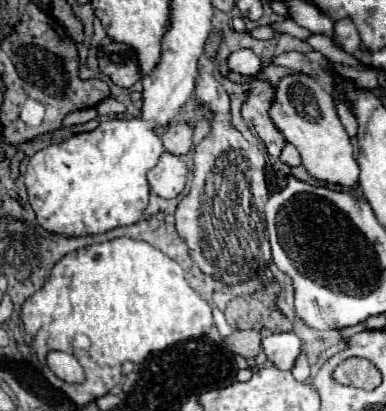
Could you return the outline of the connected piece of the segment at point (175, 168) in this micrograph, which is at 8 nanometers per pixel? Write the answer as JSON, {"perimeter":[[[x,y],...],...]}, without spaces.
{"perimeter":[[[162,153],[160,161],[148,171],[150,191],[164,199],[172,199],[184,189],[186,175],[188,167],[180,157],[172,153]]]}

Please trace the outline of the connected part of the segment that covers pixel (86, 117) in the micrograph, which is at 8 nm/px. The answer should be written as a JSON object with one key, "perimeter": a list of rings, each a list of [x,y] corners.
{"perimeter":[[[96,109],[74,111],[74,113],[66,115],[66,119],[64,119],[64,127],[72,127],[72,125],[78,125],[78,123],[86,123],[86,121],[92,121],[94,117],[96,117]]]}

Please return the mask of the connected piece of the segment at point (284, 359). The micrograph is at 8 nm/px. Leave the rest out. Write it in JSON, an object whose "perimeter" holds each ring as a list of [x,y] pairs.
{"perimeter":[[[274,333],[266,335],[262,341],[262,351],[282,371],[292,369],[300,349],[302,349],[302,339],[294,333]]]}

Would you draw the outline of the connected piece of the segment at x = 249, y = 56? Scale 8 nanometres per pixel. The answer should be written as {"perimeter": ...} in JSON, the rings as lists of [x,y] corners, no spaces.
{"perimeter":[[[240,49],[228,57],[230,71],[242,73],[242,75],[256,75],[260,71],[260,65],[262,63],[260,63],[258,55],[254,55],[254,51],[250,51],[250,49]]]}

